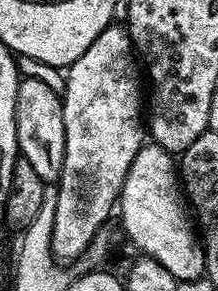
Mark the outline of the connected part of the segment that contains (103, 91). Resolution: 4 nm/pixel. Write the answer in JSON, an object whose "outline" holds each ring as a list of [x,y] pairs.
{"outline":[[[111,26],[103,30],[94,39],[92,46],[88,46],[88,50],[84,50],[84,54],[80,54],[80,58],[69,65],[66,72],[66,94],[62,97],[62,113],[64,170],[57,183],[51,250],[55,261],[68,262],[64,260],[74,260],[78,255],[81,257],[95,243],[94,235],[101,230],[110,212],[112,216],[115,211],[118,197],[122,195],[124,178],[132,166],[132,158],[136,158],[144,143],[144,80],[140,75],[136,49],[130,43],[130,34],[125,27]]]}

